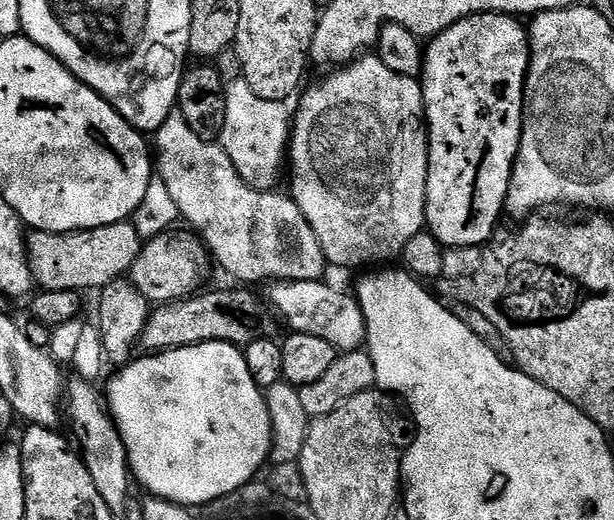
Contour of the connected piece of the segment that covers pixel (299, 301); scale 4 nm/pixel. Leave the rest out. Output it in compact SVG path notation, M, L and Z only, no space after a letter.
M276 281L271 290L269 306L280 319L291 325L296 334L321 336L321 340L329 340L336 352L360 349L366 343L367 329L365 316L359 307L359 299L338 290L335 286L326 286L326 281L317 282L281 282Z

